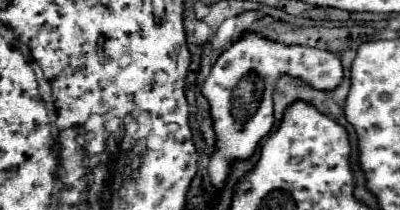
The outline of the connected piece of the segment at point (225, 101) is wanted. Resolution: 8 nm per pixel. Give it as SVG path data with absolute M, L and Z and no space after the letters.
M245 32L213 64L211 74L203 84L203 96L209 100L213 128L217 134L217 150L209 160L211 186L207 190L211 194L215 194L223 186L229 174L231 160L249 158L255 152L259 140L273 128L275 118L271 94L273 84L283 74L299 78L319 90L333 90L341 84L343 68L333 52L299 44L289 46L277 40L269 40L257 32Z

